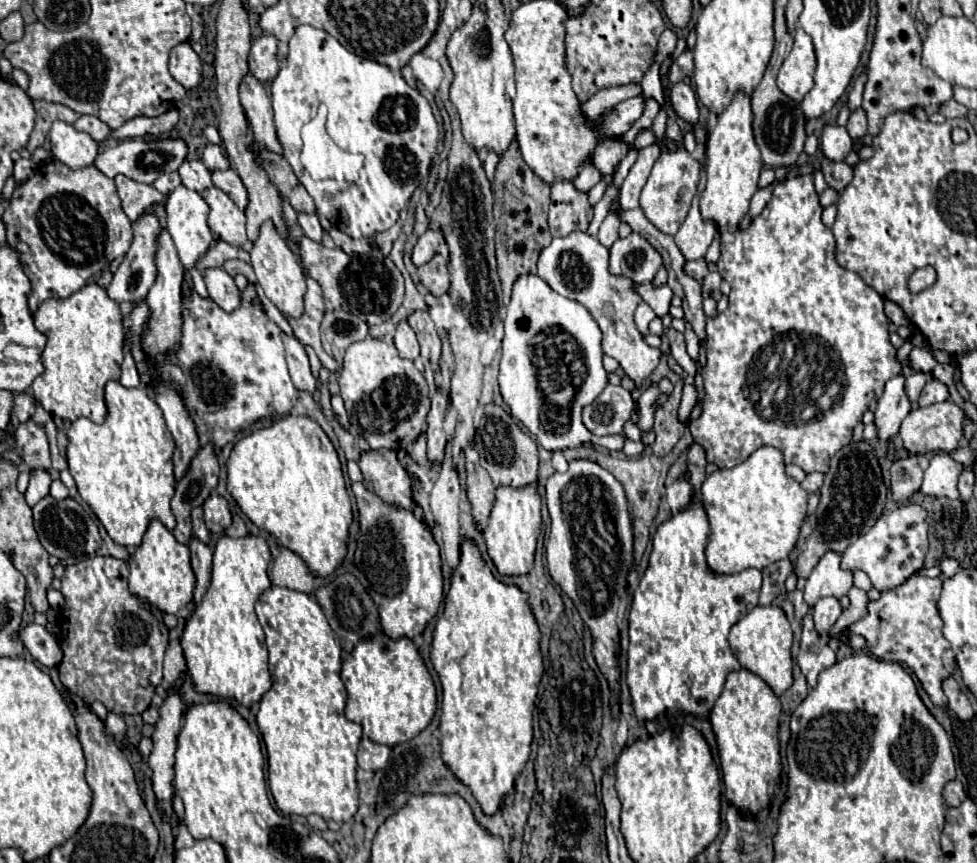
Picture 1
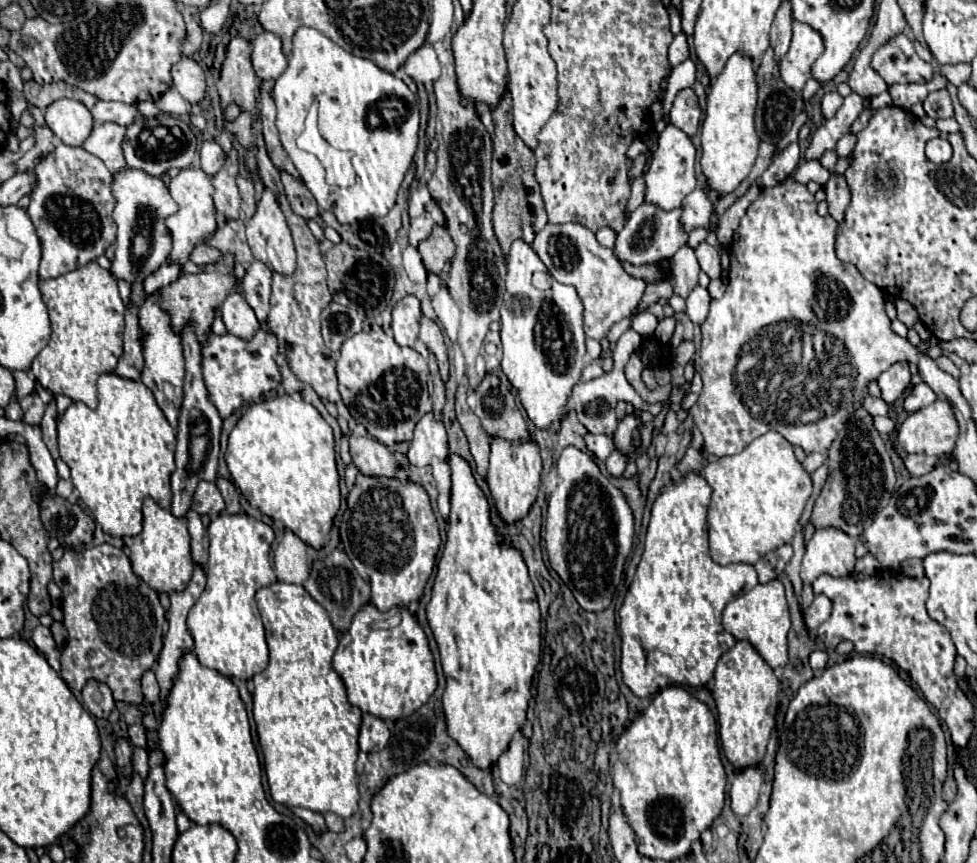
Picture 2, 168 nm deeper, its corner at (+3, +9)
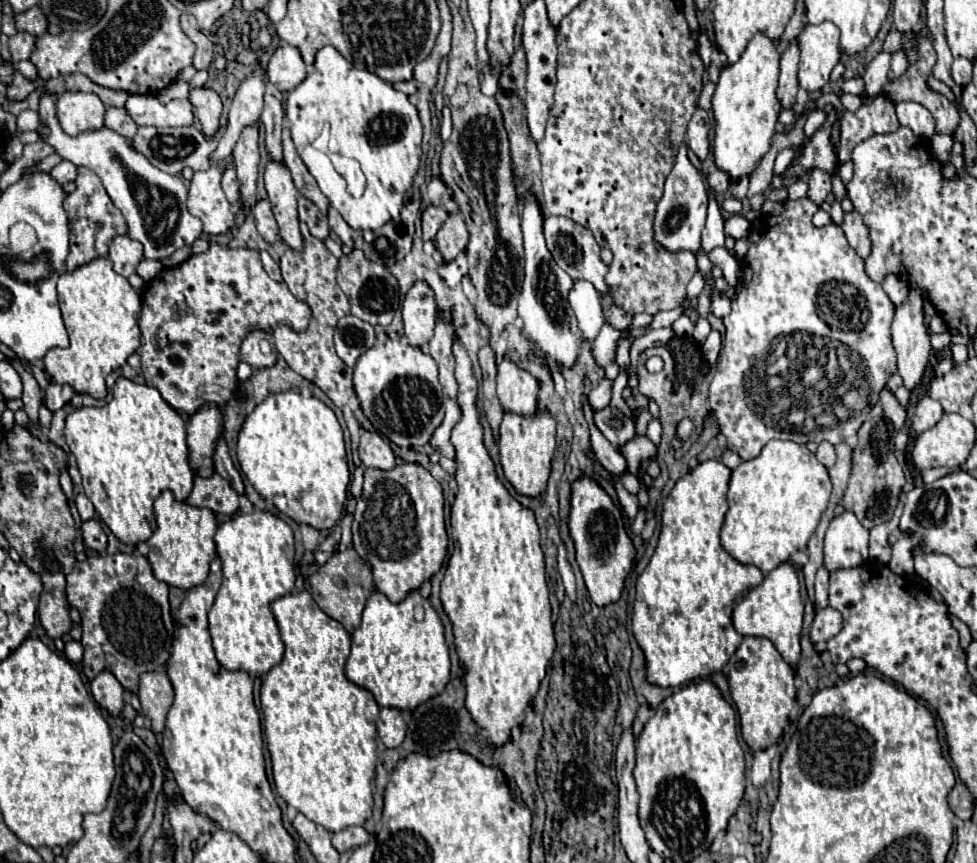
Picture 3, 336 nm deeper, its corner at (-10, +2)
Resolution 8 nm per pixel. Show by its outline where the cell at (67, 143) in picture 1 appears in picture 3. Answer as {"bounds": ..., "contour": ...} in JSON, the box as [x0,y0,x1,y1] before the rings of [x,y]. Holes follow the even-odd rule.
{"bounds":[57,92,105,136],"contour":[[[63,92],[57,100],[57,118],[69,136],[97,130],[103,126],[105,106],[97,94]]]}

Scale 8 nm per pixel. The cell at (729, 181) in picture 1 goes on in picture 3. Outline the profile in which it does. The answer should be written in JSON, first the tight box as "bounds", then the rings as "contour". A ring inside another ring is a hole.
{"bounds":[713,32,781,180],"contour":[[[759,32],[751,38],[741,58],[733,64],[727,64],[719,74],[719,82],[713,94],[713,156],[719,170],[727,172],[733,180],[753,174],[771,146],[777,114],[781,110],[779,100],[775,96],[779,78],[779,58],[781,54],[775,42],[769,40],[763,32]]]}

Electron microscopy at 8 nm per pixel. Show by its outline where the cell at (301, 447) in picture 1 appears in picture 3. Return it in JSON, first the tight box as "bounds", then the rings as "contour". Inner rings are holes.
{"bounds":[237,390,349,530],"contour":[[[285,390],[277,394],[269,394],[255,410],[245,418],[239,442],[237,442],[237,458],[239,466],[245,472],[247,480],[255,486],[255,490],[275,504],[275,508],[295,522],[309,524],[319,530],[333,528],[341,516],[347,486],[349,486],[349,468],[345,458],[345,442],[343,428],[335,416],[335,412],[311,394],[301,394],[295,390]]]}

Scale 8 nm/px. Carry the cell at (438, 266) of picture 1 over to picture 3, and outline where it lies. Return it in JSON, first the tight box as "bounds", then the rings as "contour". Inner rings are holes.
{"bounds":[435,212,469,262],"contour":[[[461,212],[449,214],[447,222],[441,226],[439,234],[435,236],[435,244],[437,244],[439,252],[443,254],[445,262],[453,260],[461,250],[465,250],[467,240],[469,240],[469,234],[467,234]]]}

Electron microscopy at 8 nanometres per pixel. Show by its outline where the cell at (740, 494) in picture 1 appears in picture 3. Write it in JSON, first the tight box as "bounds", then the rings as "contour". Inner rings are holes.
{"bounds":[721,440,831,574],"contour":[[[769,440],[761,454],[753,460],[743,462],[731,474],[729,482],[729,510],[725,514],[725,524],[721,530],[723,548],[739,562],[757,566],[763,574],[775,570],[781,562],[789,560],[797,550],[807,550],[807,542],[813,536],[821,514],[827,508],[831,496],[831,480],[827,468],[809,452],[805,446],[791,440]]]}

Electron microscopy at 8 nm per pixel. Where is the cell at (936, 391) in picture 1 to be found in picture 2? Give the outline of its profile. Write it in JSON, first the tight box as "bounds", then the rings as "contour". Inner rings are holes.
{"bounds":[904,383,936,413],"contour":[[[920,383],[920,385],[916,385],[916,387],[912,389],[912,393],[906,397],[904,409],[906,409],[908,413],[914,413],[914,411],[918,411],[918,409],[922,409],[922,407],[934,403],[934,401],[936,401],[936,393],[934,393],[926,383]]]}

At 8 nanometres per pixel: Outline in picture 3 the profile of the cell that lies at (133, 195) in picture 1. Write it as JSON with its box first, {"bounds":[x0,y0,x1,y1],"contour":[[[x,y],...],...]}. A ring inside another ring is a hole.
{"bounds":[105,106,137,140],"contour":[[[109,106],[107,114],[105,114],[105,126],[113,128],[115,132],[119,132],[121,136],[125,136],[127,140],[131,140],[137,132],[137,124],[133,122],[133,118],[127,114],[125,108],[117,108],[117,106]]]}

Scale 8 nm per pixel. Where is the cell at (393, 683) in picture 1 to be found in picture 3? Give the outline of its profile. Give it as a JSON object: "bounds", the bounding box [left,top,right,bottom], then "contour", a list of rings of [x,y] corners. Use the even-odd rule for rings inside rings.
{"bounds":[345,590,451,710],"contour":[[[375,590],[367,598],[363,620],[351,634],[351,640],[351,654],[345,664],[345,674],[357,686],[367,688],[379,706],[415,710],[415,706],[437,696],[449,682],[451,664],[443,622],[419,590],[411,590],[397,604]],[[417,604],[425,610],[425,618],[421,622],[415,620]]]}

